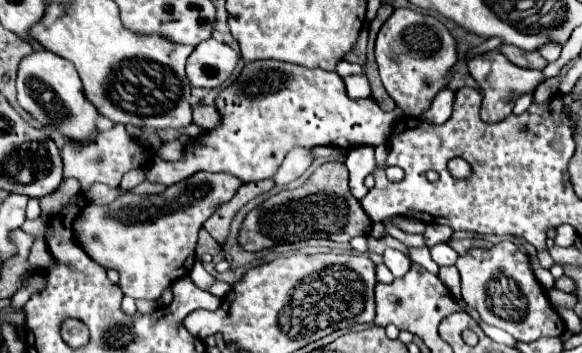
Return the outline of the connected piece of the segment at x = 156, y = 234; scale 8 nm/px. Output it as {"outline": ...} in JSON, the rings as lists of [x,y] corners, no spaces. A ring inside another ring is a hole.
{"outline":[[[198,172],[180,184],[168,186],[162,194],[132,194],[120,190],[118,198],[112,204],[88,204],[84,212],[74,222],[74,234],[84,248],[84,252],[104,268],[114,268],[120,274],[120,288],[126,296],[158,300],[160,294],[172,284],[172,280],[180,280],[190,274],[192,264],[196,260],[194,248],[198,242],[198,232],[204,226],[204,220],[216,212],[218,204],[232,200],[238,192],[242,180],[238,176],[228,176],[224,172]]]}

